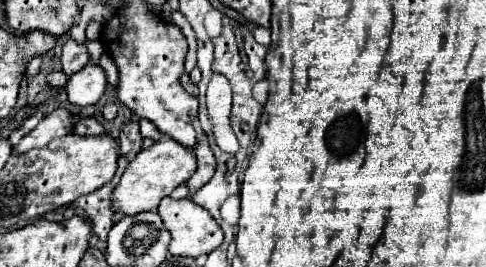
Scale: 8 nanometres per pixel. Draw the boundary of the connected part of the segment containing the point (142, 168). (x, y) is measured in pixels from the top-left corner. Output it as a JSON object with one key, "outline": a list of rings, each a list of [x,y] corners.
{"outline":[[[164,137],[162,141],[142,149],[124,169],[120,183],[112,191],[112,209],[118,215],[138,215],[142,211],[152,211],[158,207],[162,197],[168,197],[178,185],[186,183],[196,171],[194,151],[178,145],[174,139]]]}

